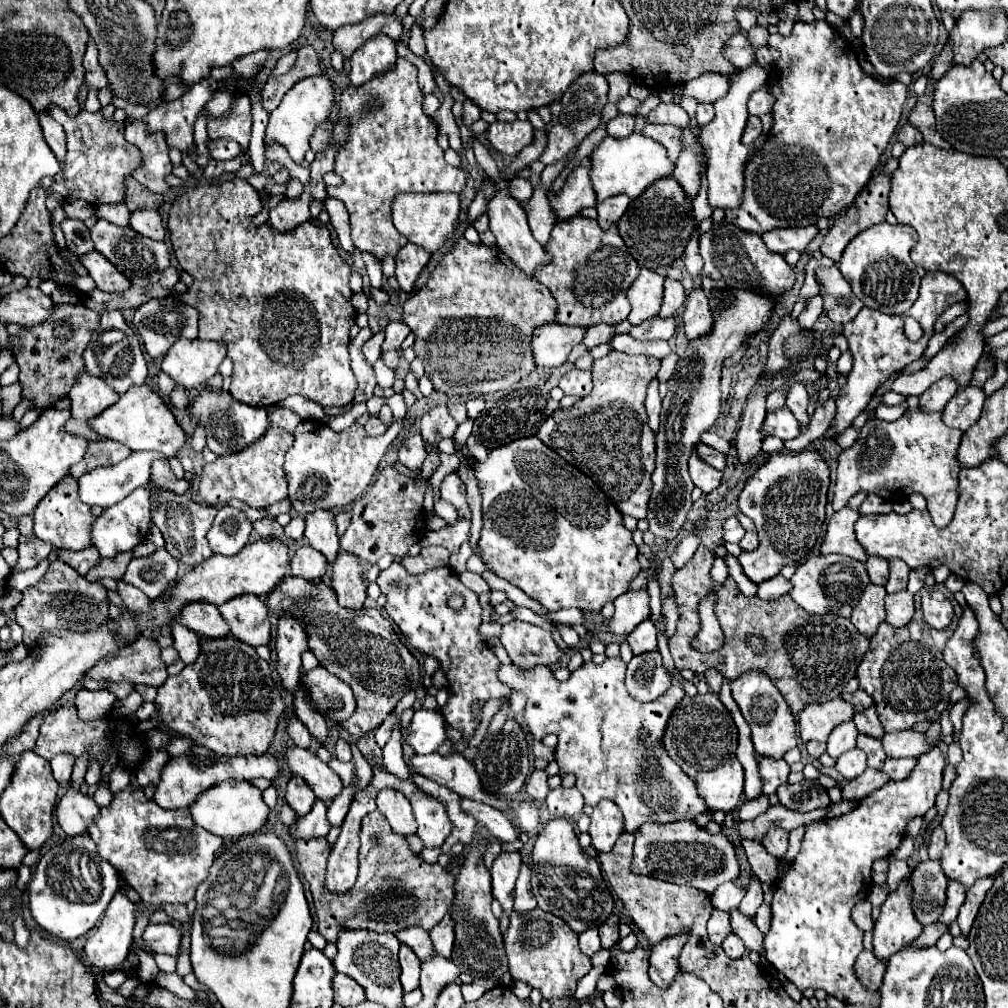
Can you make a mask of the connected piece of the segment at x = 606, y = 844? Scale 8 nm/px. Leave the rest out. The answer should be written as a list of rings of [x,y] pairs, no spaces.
[[[602,799],[596,807],[592,817],[592,825],[590,825],[590,837],[592,837],[592,847],[598,853],[610,851],[614,847],[614,843],[618,841],[620,833],[624,831],[624,819],[622,813],[618,811],[618,807],[608,801]]]

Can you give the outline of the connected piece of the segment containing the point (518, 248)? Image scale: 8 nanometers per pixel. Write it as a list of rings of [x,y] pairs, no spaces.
[[[496,185],[494,195],[488,199],[488,207],[486,207],[486,215],[490,219],[490,231],[494,233],[498,247],[518,265],[518,269],[522,269],[526,275],[534,277],[534,269],[542,263],[550,261],[550,255],[546,255],[546,251],[540,247],[540,243],[532,237],[530,225],[528,225],[528,215],[524,211],[524,207],[510,197],[508,193],[502,191],[502,187]]]

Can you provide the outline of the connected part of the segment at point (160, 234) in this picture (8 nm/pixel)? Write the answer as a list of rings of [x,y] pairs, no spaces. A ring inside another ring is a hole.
[[[152,209],[134,211],[130,215],[130,227],[134,231],[138,231],[140,235],[150,237],[154,241],[164,241],[164,237],[166,237],[166,229],[164,229],[162,217],[158,215],[158,211],[152,211]]]

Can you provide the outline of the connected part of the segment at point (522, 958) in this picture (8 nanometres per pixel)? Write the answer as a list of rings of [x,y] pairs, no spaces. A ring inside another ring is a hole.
[[[536,907],[528,913],[510,913],[510,925],[504,933],[504,947],[514,981],[522,981],[538,989],[546,999],[568,999],[576,991],[576,983],[592,969],[590,957],[578,947],[578,933],[570,931],[562,919]]]

